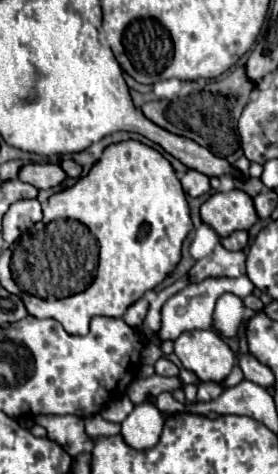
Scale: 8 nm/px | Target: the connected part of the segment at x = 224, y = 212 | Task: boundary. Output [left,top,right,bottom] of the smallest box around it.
[200,190,258,238]

